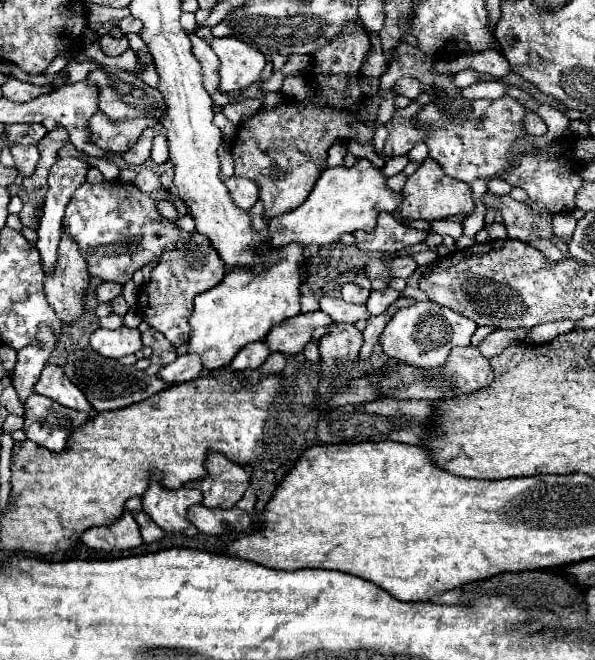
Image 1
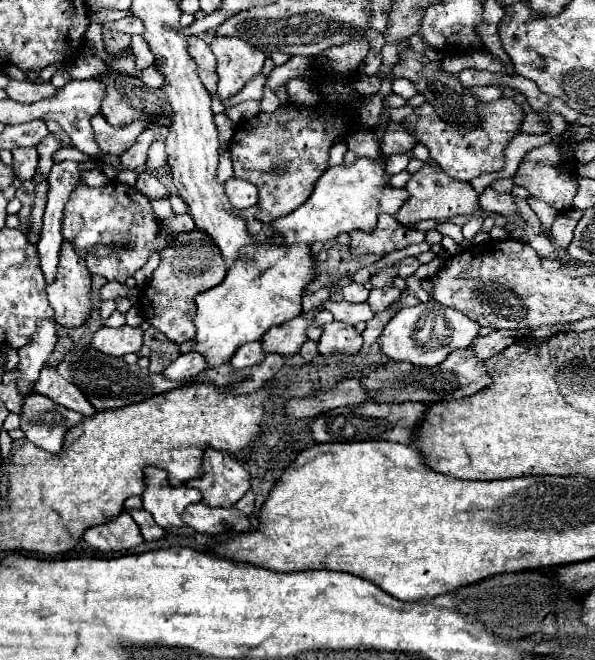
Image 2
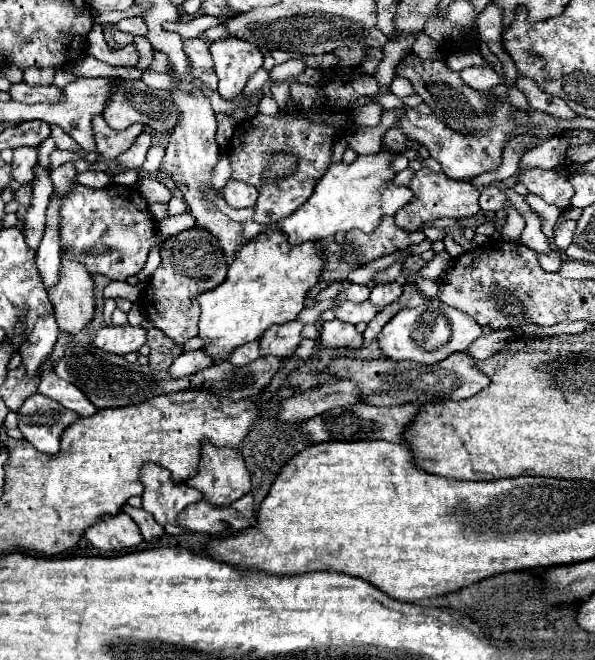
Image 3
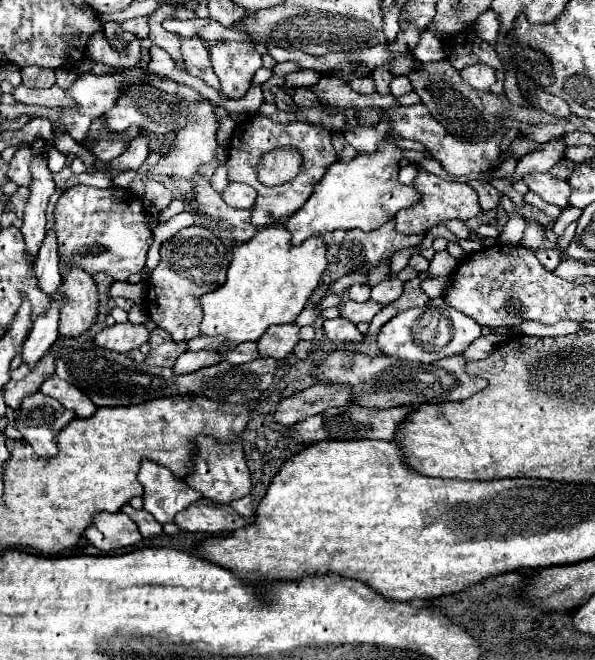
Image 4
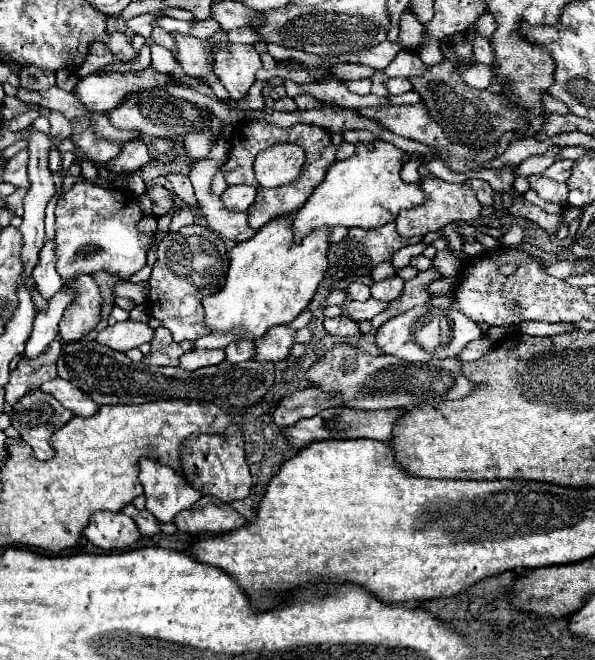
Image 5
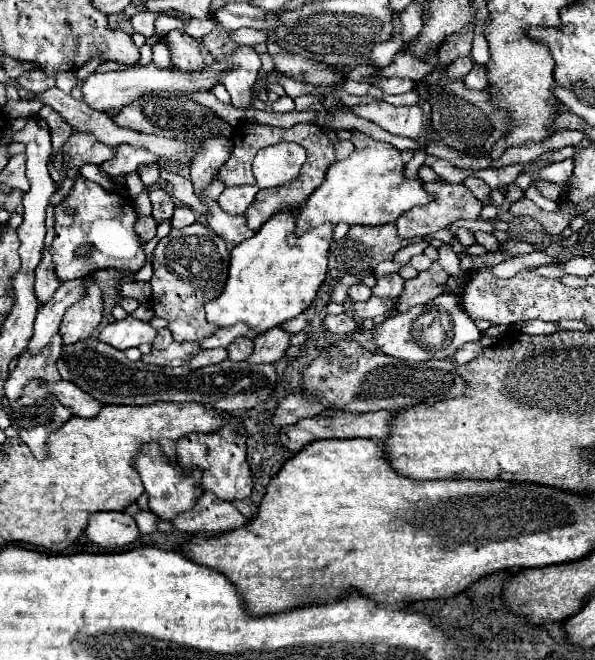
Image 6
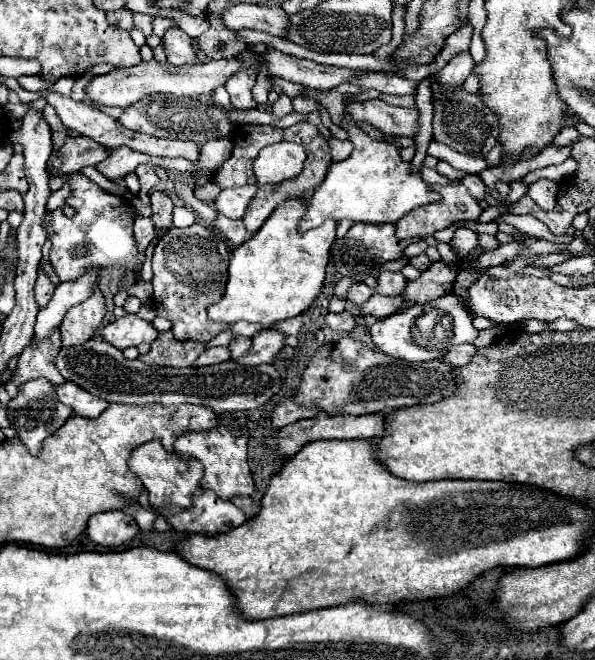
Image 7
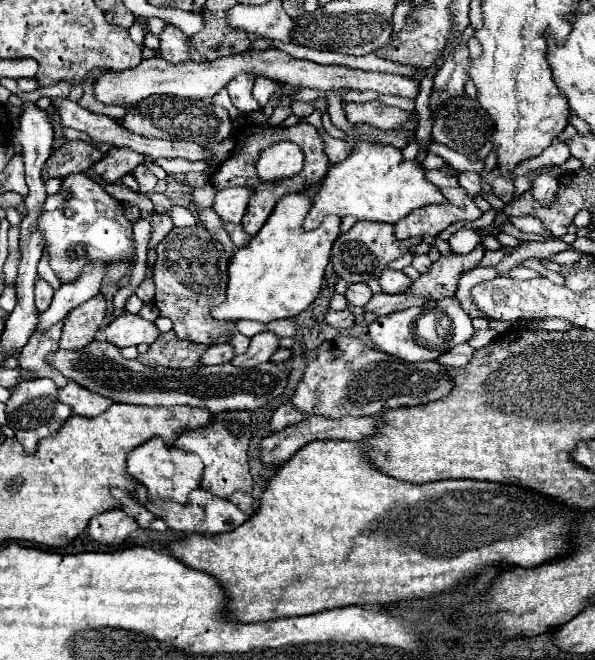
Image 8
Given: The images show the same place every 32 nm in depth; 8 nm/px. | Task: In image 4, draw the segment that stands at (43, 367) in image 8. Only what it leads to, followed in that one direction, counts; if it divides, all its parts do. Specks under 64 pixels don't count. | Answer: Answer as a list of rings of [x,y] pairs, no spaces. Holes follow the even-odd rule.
[[[56,346],[52,348],[52,352],[48,356],[44,356],[44,360],[40,360],[40,364],[36,364],[36,372],[28,372],[28,368],[24,368],[24,364],[20,364],[16,370],[10,370],[10,380],[2,388],[6,406],[16,410],[26,396],[32,396],[34,392],[38,392],[44,378],[48,374],[52,374],[56,368],[54,352],[56,352]]]

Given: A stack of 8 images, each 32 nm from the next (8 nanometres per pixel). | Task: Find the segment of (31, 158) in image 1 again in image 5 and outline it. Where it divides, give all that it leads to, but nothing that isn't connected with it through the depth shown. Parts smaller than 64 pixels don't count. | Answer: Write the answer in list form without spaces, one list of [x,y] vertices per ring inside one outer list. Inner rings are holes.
[[[22,150],[12,160],[8,160],[4,170],[4,182],[12,182],[18,188],[28,188],[30,180],[26,166],[28,166],[28,150]]]

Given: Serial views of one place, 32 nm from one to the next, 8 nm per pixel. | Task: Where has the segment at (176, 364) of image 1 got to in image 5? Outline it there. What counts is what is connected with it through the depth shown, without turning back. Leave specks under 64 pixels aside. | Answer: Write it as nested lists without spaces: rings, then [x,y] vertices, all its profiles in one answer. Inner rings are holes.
[[[192,350],[192,352],[186,352],[184,356],[180,356],[178,368],[194,372],[204,366],[220,364],[222,360],[224,360],[224,350]]]

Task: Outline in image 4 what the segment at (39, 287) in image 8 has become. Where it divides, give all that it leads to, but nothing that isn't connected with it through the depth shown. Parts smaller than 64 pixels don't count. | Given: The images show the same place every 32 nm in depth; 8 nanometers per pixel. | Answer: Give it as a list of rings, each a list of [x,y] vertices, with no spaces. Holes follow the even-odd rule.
[[[46,232],[46,238],[36,254],[34,272],[40,280],[40,288],[50,296],[60,284],[60,256],[58,256],[58,240],[56,232]]]

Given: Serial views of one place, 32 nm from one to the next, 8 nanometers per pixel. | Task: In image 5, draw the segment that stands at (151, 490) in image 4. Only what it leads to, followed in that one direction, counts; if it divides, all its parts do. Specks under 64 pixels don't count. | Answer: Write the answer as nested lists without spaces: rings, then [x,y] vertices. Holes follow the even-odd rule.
[[[140,458],[140,482],[144,486],[146,510],[156,516],[158,522],[174,522],[174,516],[184,508],[190,508],[202,498],[184,476],[172,468],[162,466],[152,458]]]

